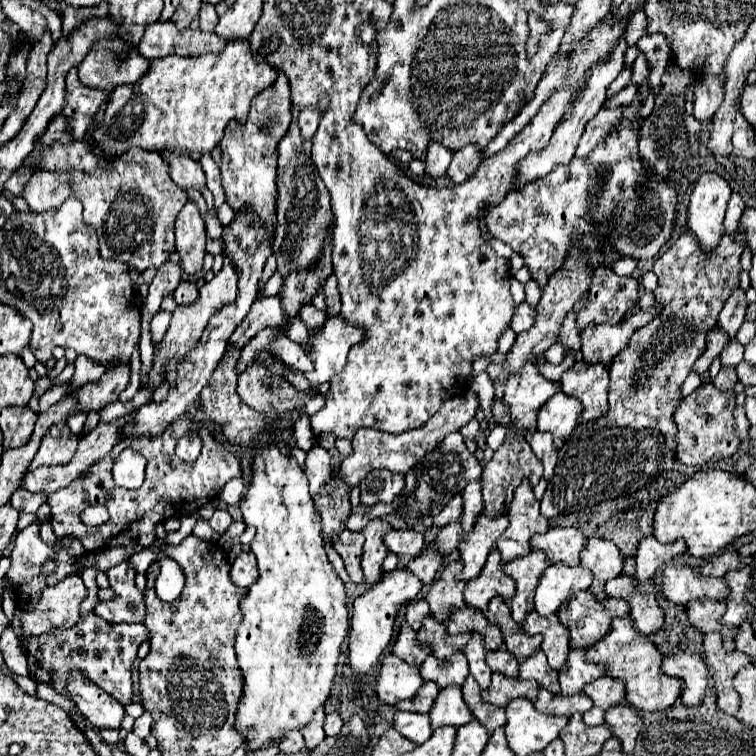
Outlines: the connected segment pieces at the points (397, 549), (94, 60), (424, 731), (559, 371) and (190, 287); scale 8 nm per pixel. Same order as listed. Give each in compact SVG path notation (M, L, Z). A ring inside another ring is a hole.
M392 530L384 534L384 546L398 556L418 556L424 550L424 534L412 530Z
M100 38L78 66L80 82L88 88L112 92L114 86L134 84L140 80L150 68L150 62L138 52L130 52L126 60L120 60L118 54L122 48L124 44L114 38Z
M396 712L394 714L394 728L408 740L412 740L414 744L424 744L430 734L432 734L432 726L430 726L430 718L428 714L414 714L414 712Z
M540 354L538 370L540 370L540 374L542 374L546 380L550 380L550 382L554 382L554 384L558 384L558 382L560 382L560 376L562 376L568 368L572 368L572 362L574 362L574 358L570 356L570 358L566 358L562 364L554 366L554 364L550 364L550 362Z
M182 282L176 290L174 290L174 300L180 304L180 306L188 306L192 302L196 302L198 298L198 288L190 282Z

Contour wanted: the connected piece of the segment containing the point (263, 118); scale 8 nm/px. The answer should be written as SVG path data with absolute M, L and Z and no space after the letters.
M278 72L278 80L266 90L260 92L250 106L250 114L248 114L248 122L246 126L238 124L238 122L230 122L226 126L226 132L220 140L220 148L222 148L222 186L224 186L224 194L226 194L226 202L232 206L234 214L242 212L242 210L252 210L260 216L262 224L268 228L270 232L270 242L274 240L274 228L276 228L276 146L280 142L280 138L286 134L288 126L290 126L290 84L284 72Z

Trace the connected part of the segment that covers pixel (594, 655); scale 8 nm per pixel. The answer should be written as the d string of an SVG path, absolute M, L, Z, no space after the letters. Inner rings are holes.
M614 618L610 632L586 650L586 660L606 666L606 676L618 678L626 686L626 702L640 714L658 712L670 708L682 694L682 684L678 678L668 678L660 672L662 656L648 640L648 636L634 630L630 618Z

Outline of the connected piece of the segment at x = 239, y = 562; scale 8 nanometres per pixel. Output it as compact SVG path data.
M242 552L234 564L232 564L232 570L230 570L230 576L232 576L232 582L240 588L248 588L256 582L258 578L258 566L256 566L256 558L250 554L250 552Z

